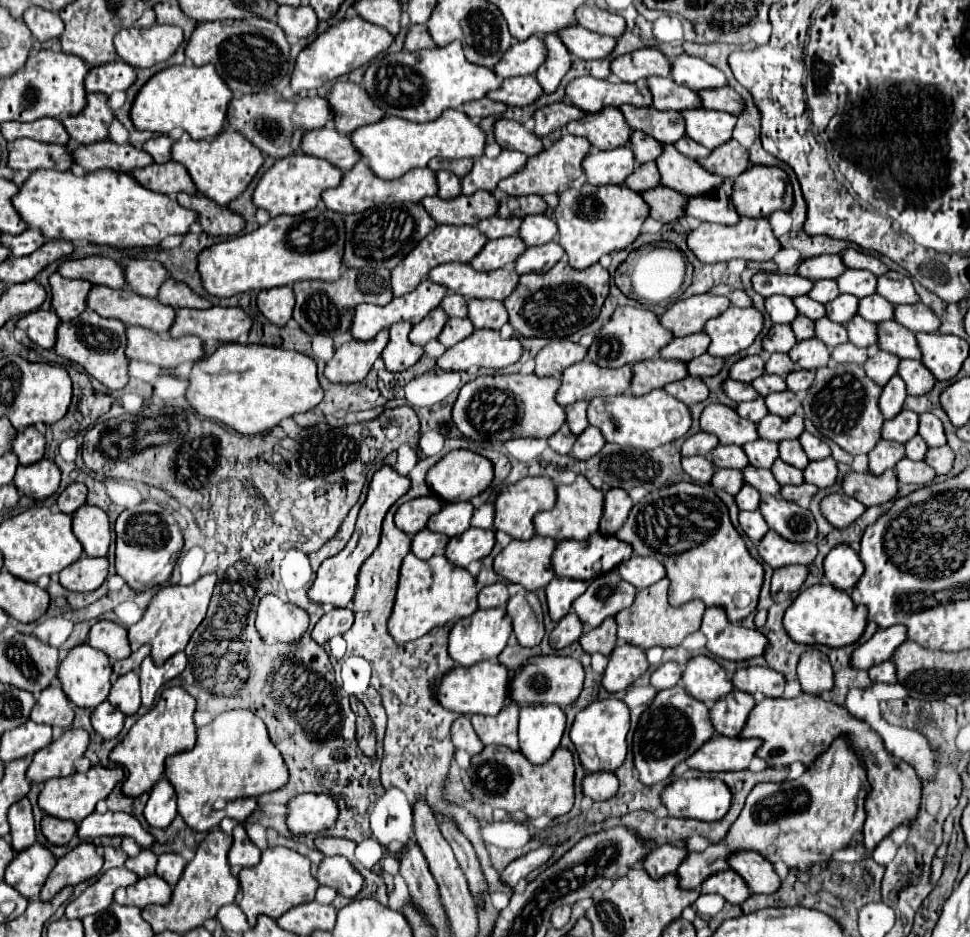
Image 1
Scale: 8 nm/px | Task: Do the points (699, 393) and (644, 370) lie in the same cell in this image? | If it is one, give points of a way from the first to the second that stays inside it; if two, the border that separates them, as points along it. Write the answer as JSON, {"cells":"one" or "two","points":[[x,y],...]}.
{"cells":"two","points":[[663,388],[665,387],[665,385],[671,384],[672,382],[683,380],[685,377],[687,377],[688,374]]}

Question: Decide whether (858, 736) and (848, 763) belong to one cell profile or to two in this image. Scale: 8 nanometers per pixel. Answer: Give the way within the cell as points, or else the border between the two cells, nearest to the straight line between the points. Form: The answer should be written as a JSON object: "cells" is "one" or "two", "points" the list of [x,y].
{"cells":"two","points":[[806,768],[811,767],[825,753],[835,739],[842,736],[846,738],[847,745],[861,760],[870,785],[864,800],[866,819],[861,835]]}

